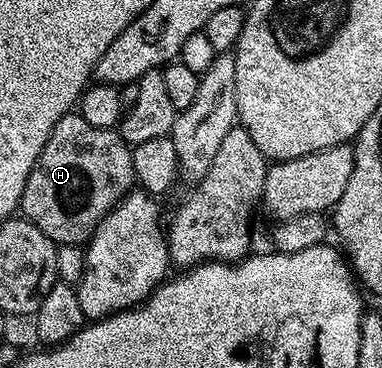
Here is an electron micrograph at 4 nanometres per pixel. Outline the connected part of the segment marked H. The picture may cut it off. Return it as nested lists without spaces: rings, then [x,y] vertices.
[[[70,114],[55,122],[27,178],[27,186],[23,186],[19,208],[24,219],[39,226],[39,230],[43,230],[43,234],[47,234],[47,238],[51,238],[54,244],[84,245],[106,214],[134,188],[133,153],[120,131],[91,126],[91,122],[87,122],[80,114]]]

